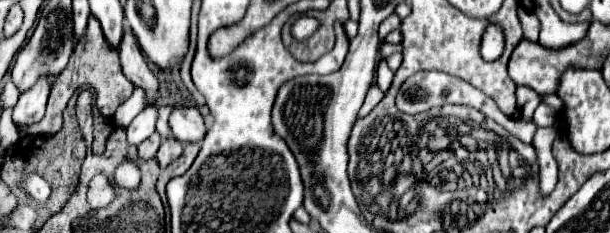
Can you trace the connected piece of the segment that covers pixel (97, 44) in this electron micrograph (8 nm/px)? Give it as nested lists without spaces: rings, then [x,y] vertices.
[[[89,17],[89,25],[87,25],[87,31],[85,31],[83,39],[75,45],[73,55],[71,55],[67,67],[63,69],[63,73],[55,81],[55,85],[51,89],[51,95],[49,95],[47,113],[45,113],[43,121],[39,121],[39,125],[31,125],[31,129],[17,129],[19,137],[23,137],[23,133],[27,133],[27,135],[41,135],[41,133],[51,135],[51,133],[57,133],[63,125],[63,111],[67,107],[69,97],[73,95],[73,91],[79,85],[91,85],[95,89],[95,93],[97,93],[97,107],[99,107],[99,111],[105,117],[113,117],[117,107],[125,99],[129,99],[131,93],[135,91],[131,81],[127,81],[127,77],[121,71],[117,49],[111,49],[111,45],[107,45],[107,39],[103,37],[103,31],[99,29],[99,21],[95,17]]]

